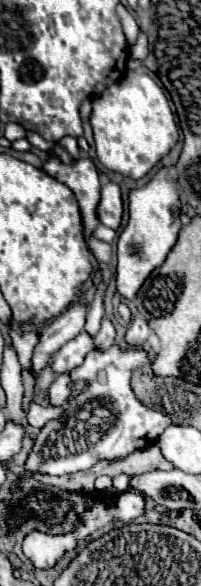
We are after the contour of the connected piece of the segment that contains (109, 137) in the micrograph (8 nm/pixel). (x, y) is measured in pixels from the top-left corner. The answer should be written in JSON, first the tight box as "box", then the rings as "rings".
{"box":[90,71,178,179],"rings":[[[130,71],[92,99],[90,125],[98,161],[124,177],[142,179],[178,143],[178,127],[162,89],[148,75]]]}

